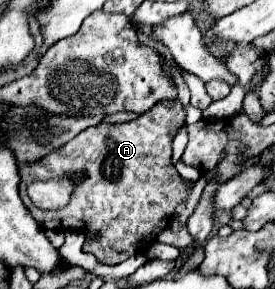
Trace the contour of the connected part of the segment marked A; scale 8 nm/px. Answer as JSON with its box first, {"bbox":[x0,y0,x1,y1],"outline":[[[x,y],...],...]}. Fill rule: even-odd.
{"bbox":[18,101,190,265],"outline":[[[172,101],[172,107],[160,103],[154,111],[148,111],[130,123],[100,123],[88,127],[62,149],[48,155],[48,159],[18,169],[20,199],[44,229],[80,229],[84,233],[96,233],[98,239],[92,243],[86,241],[84,251],[92,253],[100,263],[118,265],[132,255],[138,255],[138,251],[146,251],[160,231],[168,227],[176,205],[190,195],[188,181],[184,181],[172,167],[170,127],[174,125],[184,125],[180,101]],[[78,171],[84,171],[86,179],[76,187],[68,207],[58,211],[40,211],[34,207],[26,193],[28,179],[50,179],[56,175],[74,175]]]}

